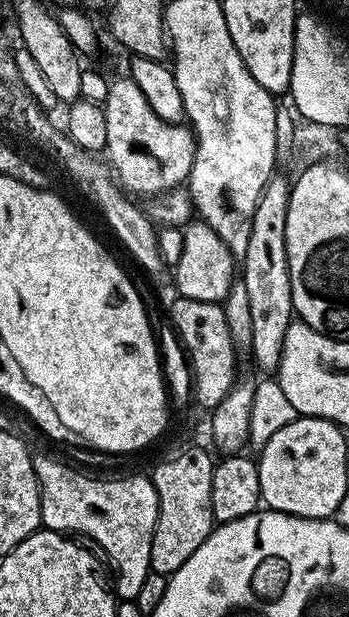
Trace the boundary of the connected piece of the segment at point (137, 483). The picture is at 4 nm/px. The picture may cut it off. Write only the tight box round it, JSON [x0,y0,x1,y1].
[31,453,159,600]

